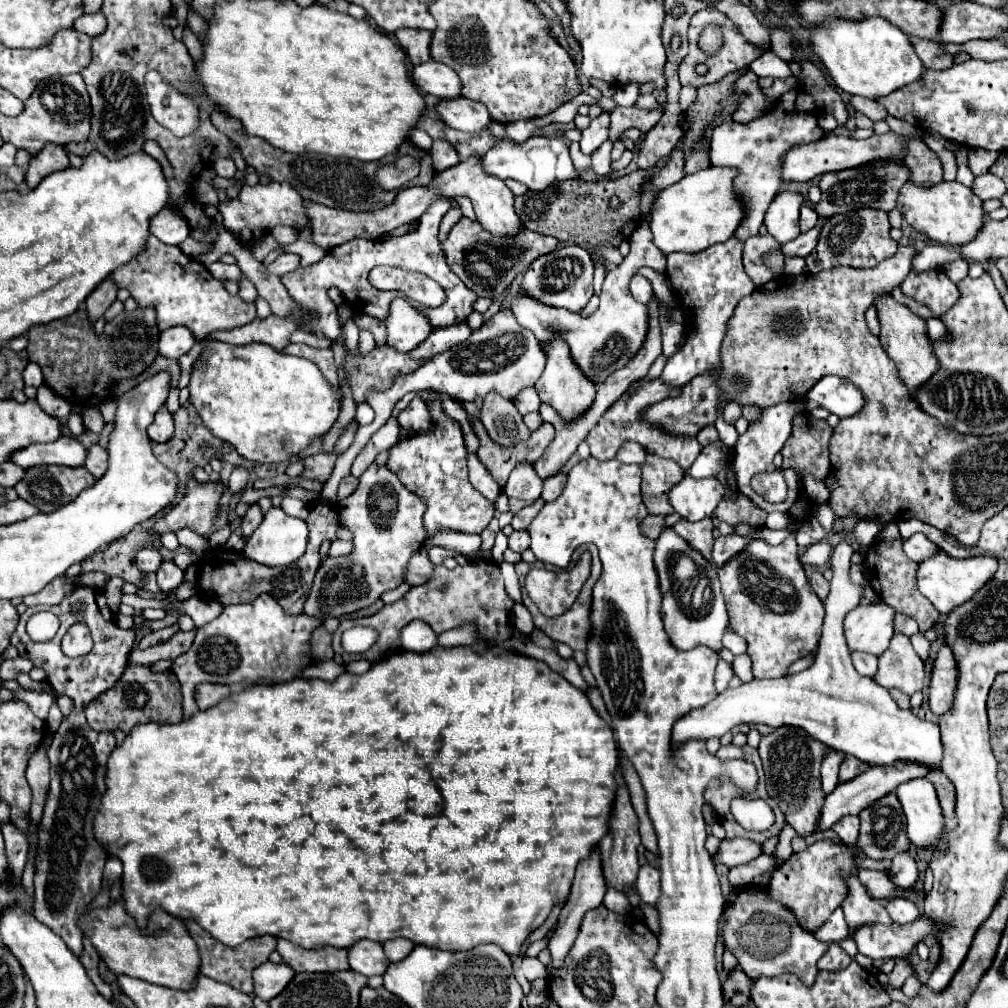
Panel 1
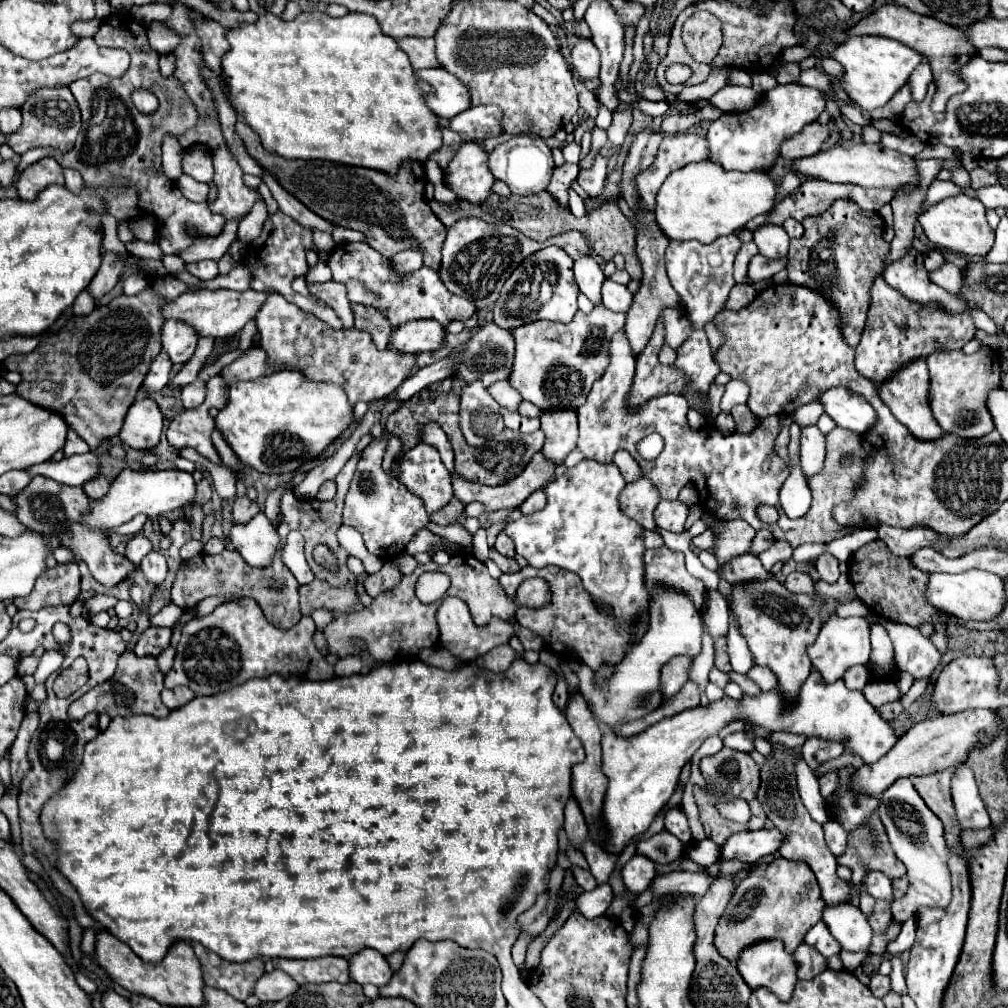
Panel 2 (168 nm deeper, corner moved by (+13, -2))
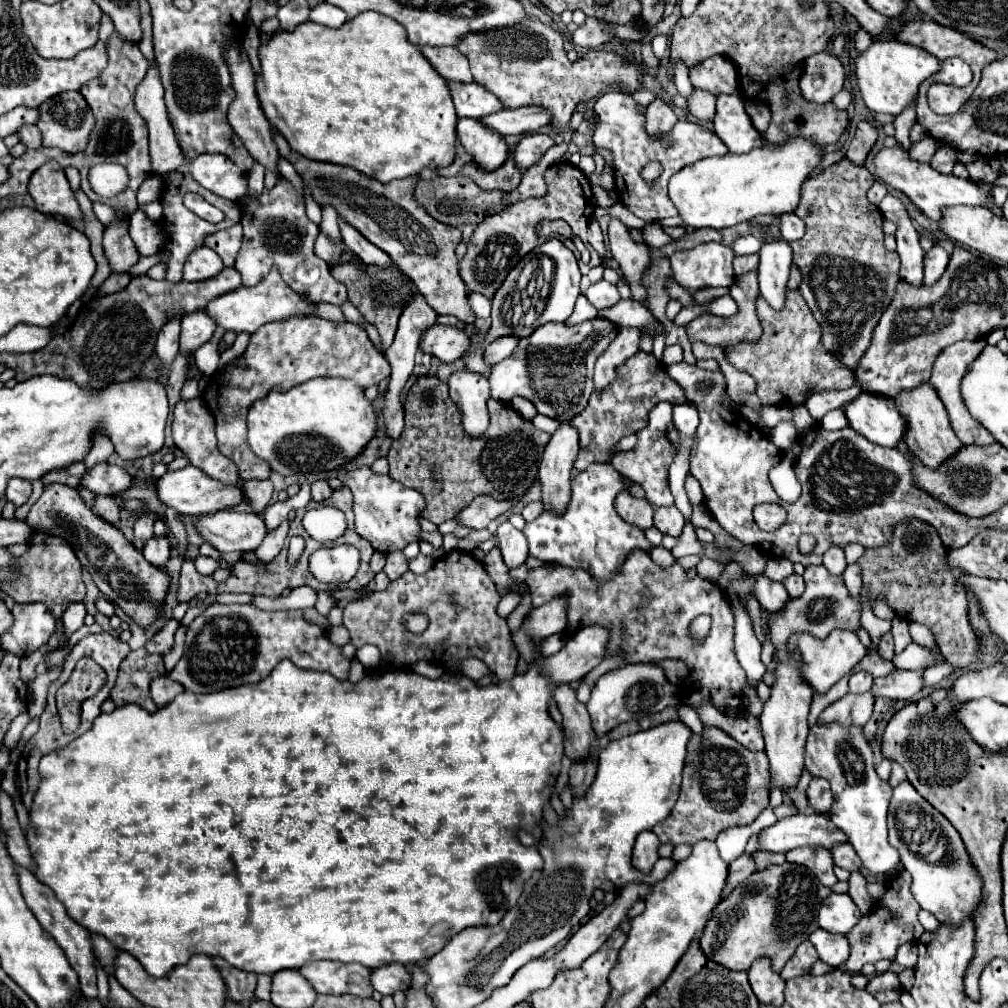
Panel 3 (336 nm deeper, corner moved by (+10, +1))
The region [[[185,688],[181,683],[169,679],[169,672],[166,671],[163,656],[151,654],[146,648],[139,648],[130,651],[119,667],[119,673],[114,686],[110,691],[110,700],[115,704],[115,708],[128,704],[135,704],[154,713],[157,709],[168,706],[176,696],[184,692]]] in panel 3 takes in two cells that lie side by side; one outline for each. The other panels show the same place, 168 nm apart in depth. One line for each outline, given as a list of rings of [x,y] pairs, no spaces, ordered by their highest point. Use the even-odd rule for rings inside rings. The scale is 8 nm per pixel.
[[[146,648],[131,650],[122,660],[109,698],[115,708],[135,704],[154,713],[159,707],[152,699],[150,685],[154,679],[162,676],[169,676],[163,656],[148,653]]]
[[[169,676],[157,677],[150,685],[152,699],[159,708],[168,706],[168,703],[172,702],[184,690],[185,688],[181,683],[172,681]]]

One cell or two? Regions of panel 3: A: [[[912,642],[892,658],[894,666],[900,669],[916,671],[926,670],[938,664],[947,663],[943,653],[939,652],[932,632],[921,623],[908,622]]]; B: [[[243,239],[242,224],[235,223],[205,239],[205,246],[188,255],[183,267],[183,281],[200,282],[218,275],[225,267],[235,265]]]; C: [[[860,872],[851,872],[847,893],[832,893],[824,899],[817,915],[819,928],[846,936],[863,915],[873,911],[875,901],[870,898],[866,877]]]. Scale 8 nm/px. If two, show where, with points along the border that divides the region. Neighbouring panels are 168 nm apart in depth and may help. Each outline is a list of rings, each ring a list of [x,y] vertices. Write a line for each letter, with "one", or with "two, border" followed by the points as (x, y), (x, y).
A: two, border (913, 639), (915, 642), (928, 646), (938, 652)
B: two, border (205, 246), (208, 246), (225, 266)
C: two, border (846, 894), (859, 908), (862, 915)

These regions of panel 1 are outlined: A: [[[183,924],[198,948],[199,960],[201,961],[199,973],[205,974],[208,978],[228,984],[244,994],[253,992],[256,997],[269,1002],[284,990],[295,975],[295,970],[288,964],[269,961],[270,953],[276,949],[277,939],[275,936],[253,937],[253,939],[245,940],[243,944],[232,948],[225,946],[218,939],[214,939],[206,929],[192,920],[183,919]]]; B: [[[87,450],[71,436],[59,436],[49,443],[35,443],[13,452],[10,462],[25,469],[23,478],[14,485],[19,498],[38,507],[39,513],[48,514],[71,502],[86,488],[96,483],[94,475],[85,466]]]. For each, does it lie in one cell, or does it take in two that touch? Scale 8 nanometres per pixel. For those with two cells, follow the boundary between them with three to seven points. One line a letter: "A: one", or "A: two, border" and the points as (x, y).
A: two, border (268, 961), (260, 963), (252, 971), (253, 991)
B: two, border (83, 466), (72, 467), (57, 464), (40, 464), (25, 469)

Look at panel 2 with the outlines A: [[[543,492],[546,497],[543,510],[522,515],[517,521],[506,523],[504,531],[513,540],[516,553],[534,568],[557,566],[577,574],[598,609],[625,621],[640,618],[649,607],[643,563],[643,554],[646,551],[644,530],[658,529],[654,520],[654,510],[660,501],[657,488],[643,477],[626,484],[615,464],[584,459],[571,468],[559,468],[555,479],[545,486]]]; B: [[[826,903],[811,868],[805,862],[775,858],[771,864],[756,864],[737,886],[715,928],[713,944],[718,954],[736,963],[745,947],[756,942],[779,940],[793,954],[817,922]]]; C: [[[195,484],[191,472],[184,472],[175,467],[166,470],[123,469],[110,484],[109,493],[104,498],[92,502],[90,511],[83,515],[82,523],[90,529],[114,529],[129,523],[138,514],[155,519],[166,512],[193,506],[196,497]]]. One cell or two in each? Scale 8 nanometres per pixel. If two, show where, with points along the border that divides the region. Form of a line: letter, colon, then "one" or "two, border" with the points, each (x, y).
A: two, border (626, 484), (618, 494), (619, 508), (644, 529)
B: one
C: one

